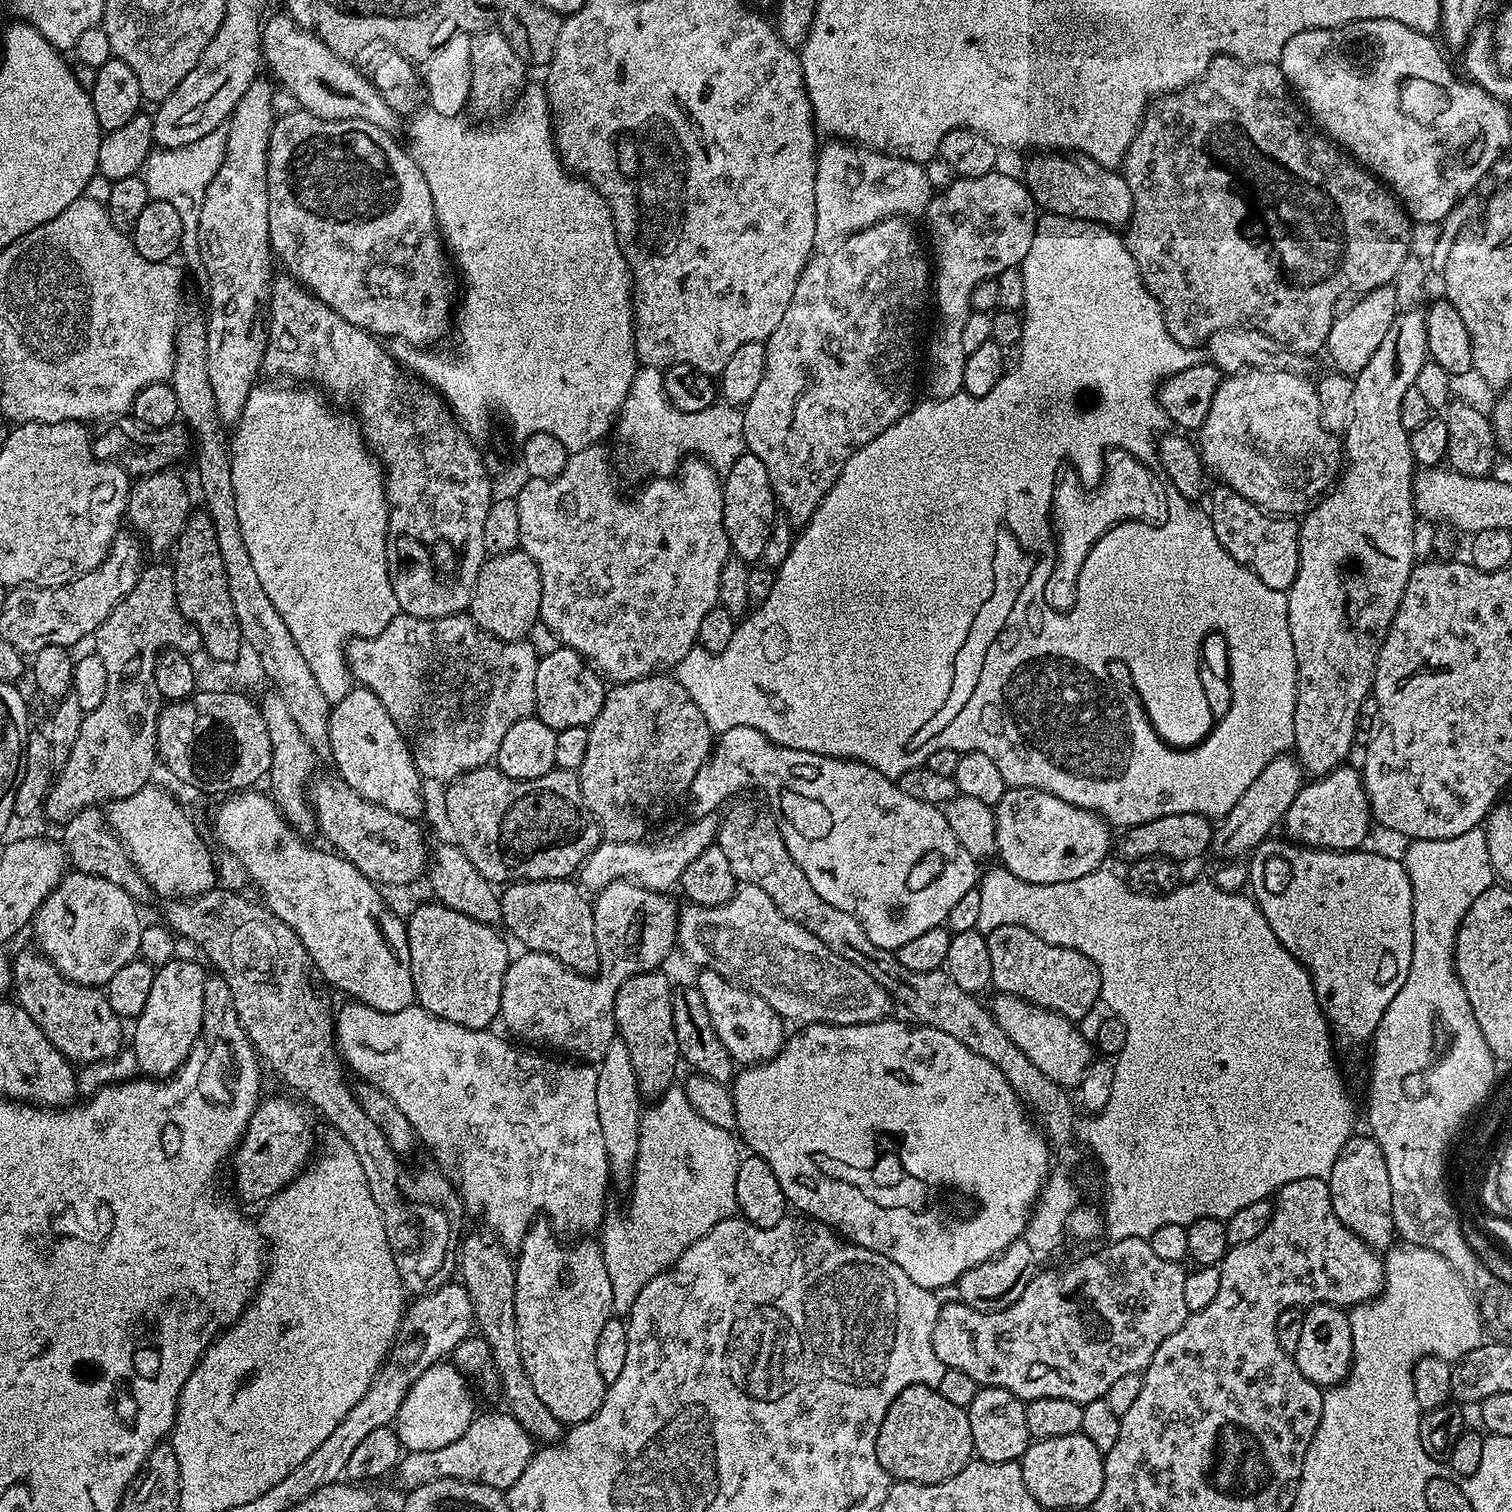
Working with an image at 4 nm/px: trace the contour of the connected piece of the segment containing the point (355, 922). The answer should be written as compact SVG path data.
M241 790L225 799L228 801L216 812L216 836L230 851L236 852L249 878L260 887L263 903L282 918L286 926L296 931L302 946L306 946L315 971L317 968L348 998L379 1012L406 1010L416 1003L408 930L405 921L396 917L399 915L389 907L385 897L380 897L381 889L335 851L308 848L309 841L284 821L284 815L276 808L271 795L264 793L263 796L256 791L260 790Z

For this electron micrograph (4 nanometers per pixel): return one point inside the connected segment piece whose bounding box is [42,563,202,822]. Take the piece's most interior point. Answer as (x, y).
(115, 753)

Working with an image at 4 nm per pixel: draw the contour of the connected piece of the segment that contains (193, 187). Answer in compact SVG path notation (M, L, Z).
M227 127L216 128L198 142L181 148L157 147L148 156L142 173L148 195L153 200L165 200L178 210L178 218L182 222L182 242L179 255L185 256L194 266L200 264L200 231L198 222L202 218L202 206L206 198L206 190L210 182L214 182L214 174L222 166L222 158L226 154Z

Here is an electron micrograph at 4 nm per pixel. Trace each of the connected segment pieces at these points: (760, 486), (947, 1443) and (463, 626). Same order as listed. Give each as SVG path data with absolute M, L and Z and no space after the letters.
M745 450L738 462L734 462L734 466L730 466L730 470L723 473L722 483L722 518L731 555L749 566L755 565L763 558L772 524L778 515L776 495L770 486L770 474L766 470L766 465L753 452Z
M915 1384L906 1386L894 1402L886 1410L886 1418L882 1418L878 1438L876 1439L878 1462L888 1471L893 1481L909 1480L915 1484L937 1484L946 1478L954 1478L958 1470L962 1470L973 1459L972 1435L970 1434L970 1418L965 1409L954 1406L947 1398L937 1392L931 1384Z
M398 614L382 630L380 636L353 636L344 645L344 659L348 662L348 671L351 672L353 681L359 687L368 688L376 695L378 702L386 706L390 718L398 726L398 730L408 741L412 756L416 759L416 768L423 779L438 779L443 782L456 780L462 774L470 770L487 768L495 761L498 754L498 746L502 746L502 738L506 738L506 730L514 726L514 722L529 719L535 713L536 699L534 698L534 674L538 674L538 662L540 656L527 639L523 640L500 640L497 636L491 636L484 628L479 628L472 620L471 615L461 614L458 616L443 616L437 620L427 620L417 616Z

